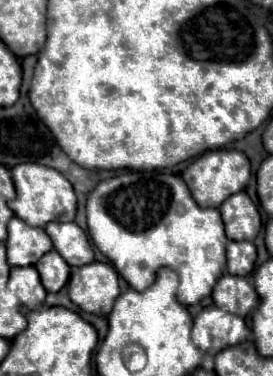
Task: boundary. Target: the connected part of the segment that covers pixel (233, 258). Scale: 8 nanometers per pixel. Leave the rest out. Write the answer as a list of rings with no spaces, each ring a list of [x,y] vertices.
[[[228,242],[226,246],[226,270],[236,276],[250,276],[256,264],[256,248],[252,242]]]

